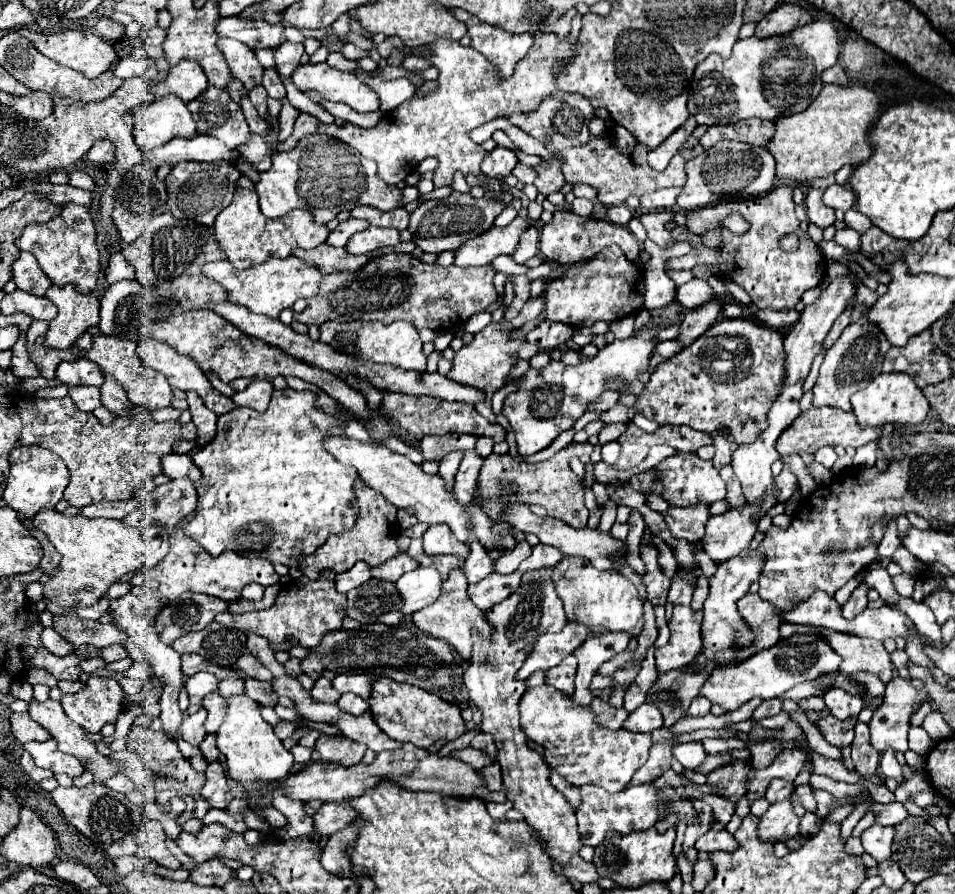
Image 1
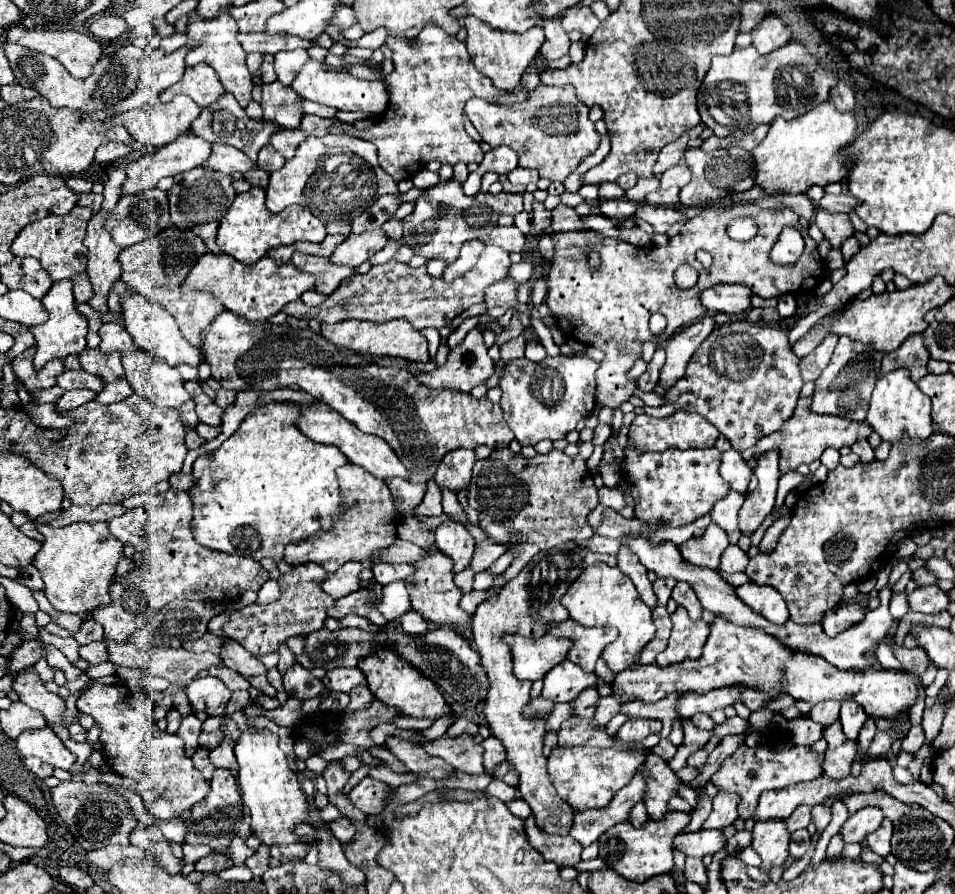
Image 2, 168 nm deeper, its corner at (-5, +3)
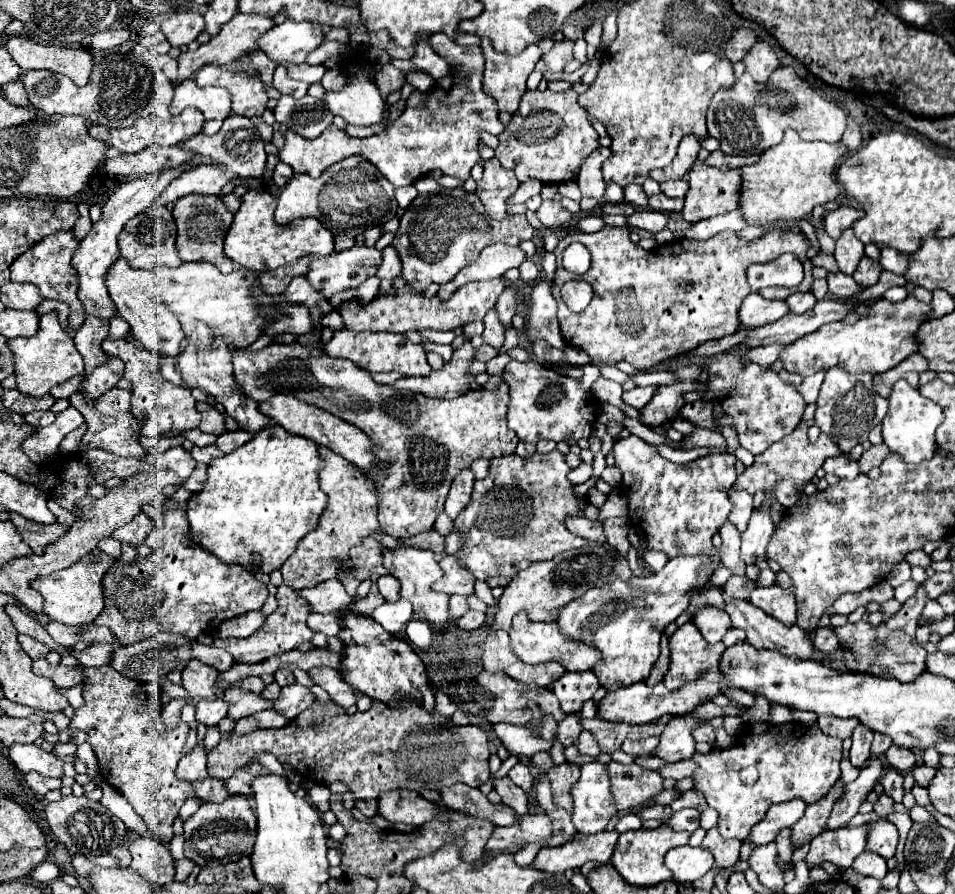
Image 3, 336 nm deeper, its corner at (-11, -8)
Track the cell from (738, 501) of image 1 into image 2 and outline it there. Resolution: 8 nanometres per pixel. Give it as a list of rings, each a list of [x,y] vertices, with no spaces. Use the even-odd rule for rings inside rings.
[[[729,491],[729,495],[725,495],[721,501],[717,501],[717,505],[711,509],[713,523],[721,525],[729,533],[731,543],[737,543],[741,537],[737,513],[739,513],[739,507],[743,501],[745,501],[745,495],[737,493],[737,491]]]

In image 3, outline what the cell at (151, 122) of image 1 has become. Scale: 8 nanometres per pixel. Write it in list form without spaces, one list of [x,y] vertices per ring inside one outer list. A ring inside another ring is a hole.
[[[185,108],[183,114],[179,116],[171,116],[167,120],[161,118],[141,118],[137,120],[133,126],[123,128],[123,130],[109,130],[105,126],[97,126],[93,124],[89,128],[89,134],[101,142],[105,142],[109,148],[115,148],[119,152],[139,152],[151,144],[161,144],[161,146],[175,146],[195,134],[199,134],[203,130],[203,114],[197,108]]]

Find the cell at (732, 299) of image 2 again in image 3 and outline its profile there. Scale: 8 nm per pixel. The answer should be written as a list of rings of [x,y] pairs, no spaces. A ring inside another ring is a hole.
[[[749,294],[739,310],[739,320],[741,326],[745,328],[755,328],[763,324],[771,324],[779,318],[789,314],[789,306],[785,300],[765,300],[759,294]]]

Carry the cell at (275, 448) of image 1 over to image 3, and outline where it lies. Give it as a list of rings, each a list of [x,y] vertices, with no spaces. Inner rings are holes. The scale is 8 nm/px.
[[[277,424],[267,426],[257,432],[251,442],[211,462],[203,492],[193,494],[187,502],[187,520],[193,542],[213,552],[219,560],[227,564],[241,564],[249,572],[271,574],[273,570],[279,570],[295,552],[297,542],[317,526],[319,514],[327,504],[327,496],[319,488],[317,468],[319,456],[315,442],[289,434]]]

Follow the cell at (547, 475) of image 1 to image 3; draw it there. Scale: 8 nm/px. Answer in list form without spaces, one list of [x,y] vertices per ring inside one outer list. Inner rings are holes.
[[[553,450],[549,454],[535,452],[531,458],[519,458],[517,454],[499,456],[489,460],[489,474],[483,480],[477,480],[471,492],[469,504],[455,518],[455,530],[461,534],[461,550],[457,552],[459,564],[467,568],[477,580],[485,580],[489,586],[507,586],[515,572],[527,568],[527,564],[551,560],[553,556],[581,548],[585,544],[583,538],[573,536],[563,526],[567,516],[583,516],[579,508],[579,500],[573,496],[573,484],[567,480],[567,472],[571,468],[565,464],[563,454]]]

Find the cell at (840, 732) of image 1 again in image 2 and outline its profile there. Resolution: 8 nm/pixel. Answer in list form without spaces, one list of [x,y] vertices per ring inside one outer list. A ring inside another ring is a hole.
[[[835,721],[823,729],[823,739],[827,741],[823,773],[835,779],[847,777],[853,759],[857,757],[857,741],[845,737],[841,723]]]

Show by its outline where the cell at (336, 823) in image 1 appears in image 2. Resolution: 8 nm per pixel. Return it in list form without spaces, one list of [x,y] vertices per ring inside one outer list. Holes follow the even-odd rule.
[[[365,777],[359,785],[355,785],[351,789],[351,793],[347,797],[365,815],[377,815],[383,811],[383,801],[387,799],[389,791],[391,791],[389,785],[385,785],[377,779]]]

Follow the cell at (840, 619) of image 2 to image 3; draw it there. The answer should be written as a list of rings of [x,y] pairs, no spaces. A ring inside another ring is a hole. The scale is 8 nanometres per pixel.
[[[819,628],[813,636],[813,648],[825,654],[831,654],[833,650],[837,650],[839,642],[835,640],[835,634],[831,632],[831,628]]]

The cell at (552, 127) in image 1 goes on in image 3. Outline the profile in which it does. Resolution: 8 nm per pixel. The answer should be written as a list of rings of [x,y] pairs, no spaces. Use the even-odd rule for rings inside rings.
[[[527,90],[519,110],[513,114],[505,132],[499,136],[495,156],[503,168],[513,170],[521,182],[537,178],[543,184],[559,184],[577,178],[585,158],[599,148],[597,138],[597,132],[587,120],[587,112],[577,102],[575,90]]]

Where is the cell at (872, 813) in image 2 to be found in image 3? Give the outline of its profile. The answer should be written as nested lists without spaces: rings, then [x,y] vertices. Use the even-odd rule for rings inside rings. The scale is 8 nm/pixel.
[[[867,826],[859,828],[841,828],[833,832],[821,832],[809,844],[809,852],[805,862],[809,866],[821,866],[823,862],[831,862],[839,868],[849,868],[853,860],[865,850],[867,844]]]

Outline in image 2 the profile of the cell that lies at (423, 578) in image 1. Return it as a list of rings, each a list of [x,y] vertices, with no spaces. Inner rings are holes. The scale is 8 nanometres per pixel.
[[[393,581],[383,587],[383,599],[377,605],[379,611],[387,617],[387,621],[399,619],[407,611],[411,611],[411,601],[409,601],[409,583],[407,581]]]

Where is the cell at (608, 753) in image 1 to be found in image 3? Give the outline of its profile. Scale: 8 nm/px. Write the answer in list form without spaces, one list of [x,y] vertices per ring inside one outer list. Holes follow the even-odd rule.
[[[591,762],[581,766],[581,778],[571,788],[575,800],[575,812],[571,818],[579,832],[597,834],[605,830],[617,810],[609,786],[611,782],[603,764]]]

